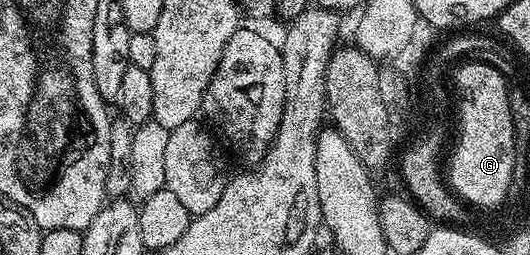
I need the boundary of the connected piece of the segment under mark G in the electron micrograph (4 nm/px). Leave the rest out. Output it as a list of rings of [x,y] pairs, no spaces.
[[[466,59],[457,66],[458,74],[454,77],[454,85],[458,88],[458,121],[456,117],[456,133],[458,129],[458,142],[454,145],[454,154],[449,154],[448,165],[450,161],[450,175],[448,171],[448,185],[451,190],[467,206],[471,206],[473,201],[482,201],[482,205],[494,205],[494,201],[502,201],[502,193],[506,193],[506,185],[510,181],[510,165],[514,165],[514,157],[510,157],[510,145],[514,145],[514,141],[510,141],[510,109],[506,109],[506,95],[511,90],[511,86],[506,83],[506,77],[494,65],[485,65],[482,61],[474,61],[475,59]]]

